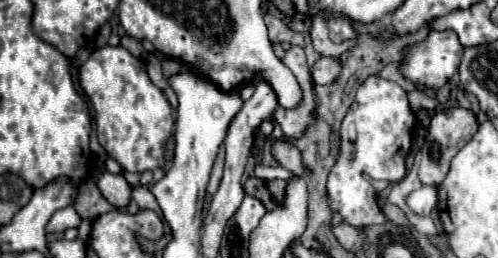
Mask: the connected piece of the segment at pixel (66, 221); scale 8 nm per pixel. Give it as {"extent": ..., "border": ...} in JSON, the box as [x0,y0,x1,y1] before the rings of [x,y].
{"extent":[46,205,80,231],"border":[[[70,205],[66,209],[60,209],[58,213],[54,213],[54,217],[50,219],[50,225],[46,227],[46,231],[66,231],[70,227],[78,227],[80,225],[80,217],[76,213],[76,209]]]}

